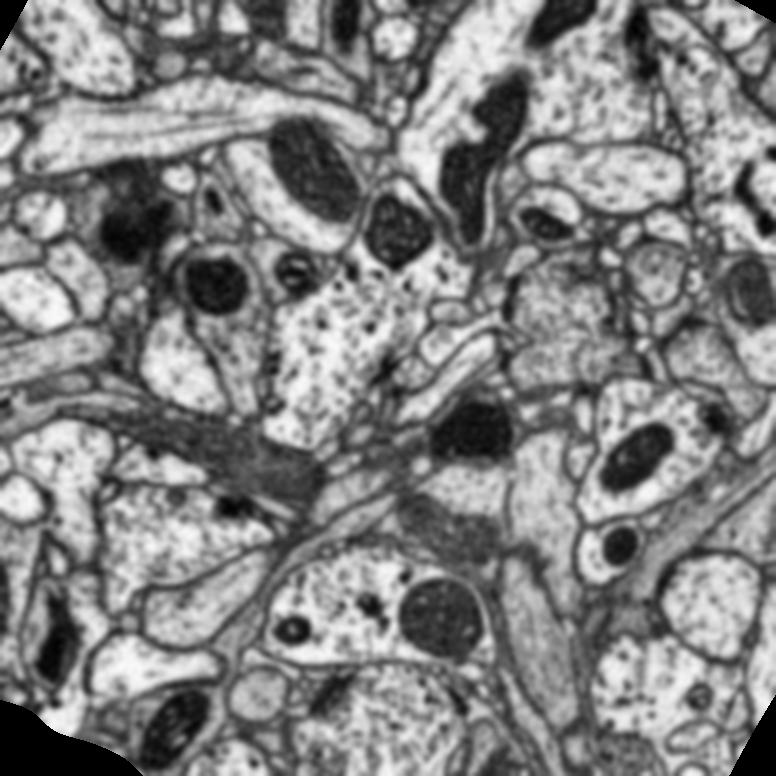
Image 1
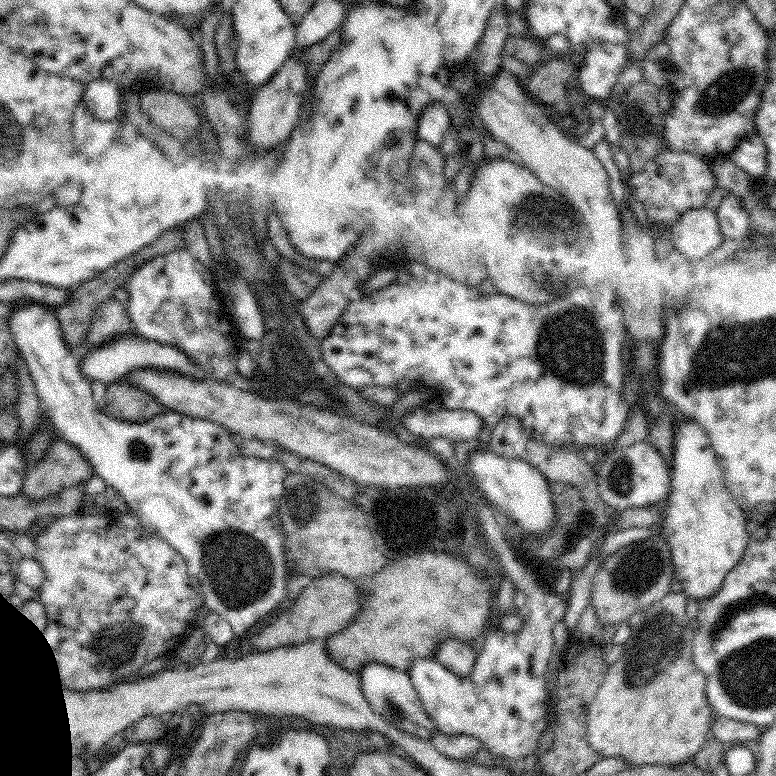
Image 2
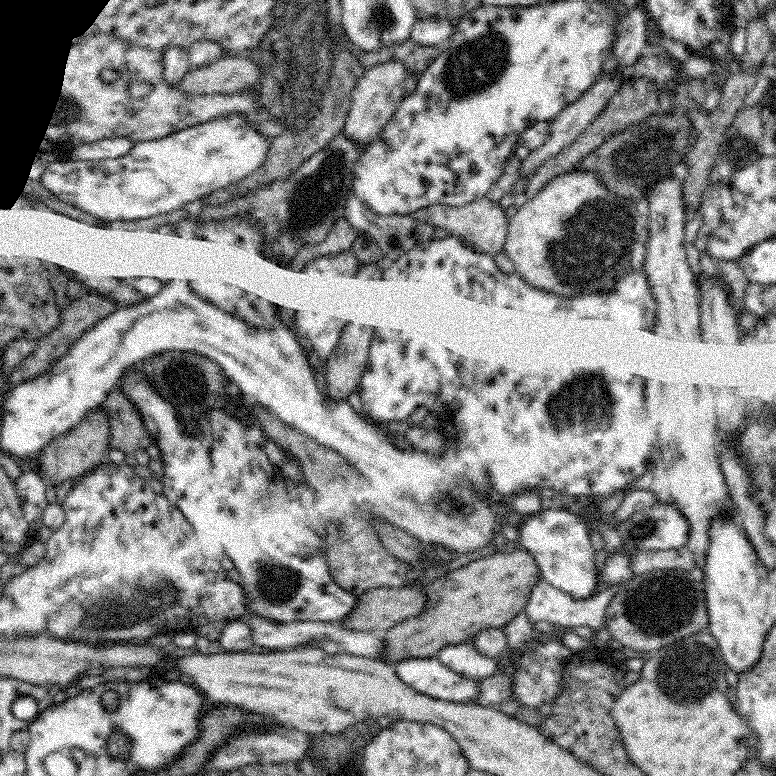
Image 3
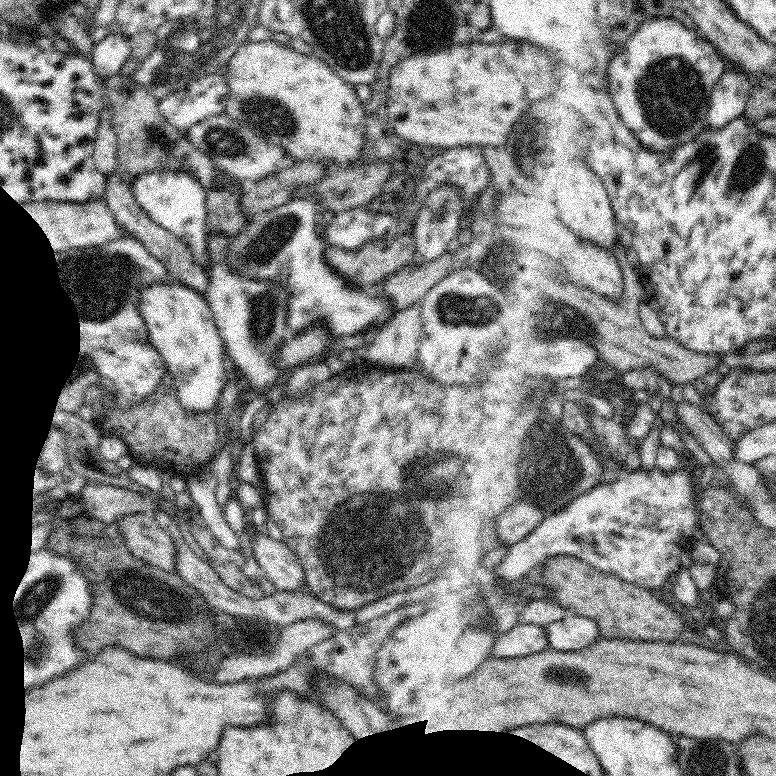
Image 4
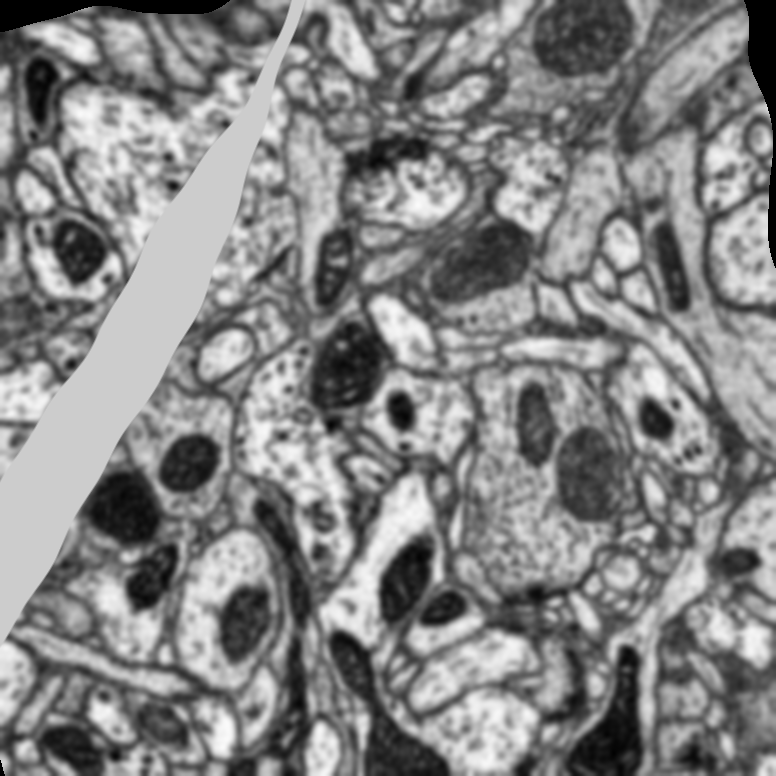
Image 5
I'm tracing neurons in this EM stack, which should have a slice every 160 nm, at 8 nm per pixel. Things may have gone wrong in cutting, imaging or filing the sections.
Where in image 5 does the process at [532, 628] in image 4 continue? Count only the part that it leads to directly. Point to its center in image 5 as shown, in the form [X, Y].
[638, 289]

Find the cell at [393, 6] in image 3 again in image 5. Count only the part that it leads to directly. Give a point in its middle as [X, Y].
[26, 393]

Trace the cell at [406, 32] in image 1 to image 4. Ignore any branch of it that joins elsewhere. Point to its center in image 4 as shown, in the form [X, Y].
[172, 199]

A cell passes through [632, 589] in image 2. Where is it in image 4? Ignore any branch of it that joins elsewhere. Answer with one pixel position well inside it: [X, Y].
[280, 567]

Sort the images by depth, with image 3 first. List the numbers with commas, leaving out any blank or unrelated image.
3, 2, 1, 5, 4

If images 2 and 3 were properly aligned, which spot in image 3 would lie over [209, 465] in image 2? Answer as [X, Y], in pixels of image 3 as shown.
[241, 474]

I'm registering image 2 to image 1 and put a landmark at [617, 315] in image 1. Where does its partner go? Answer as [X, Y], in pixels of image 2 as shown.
[574, 591]

